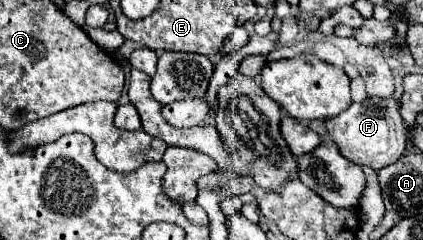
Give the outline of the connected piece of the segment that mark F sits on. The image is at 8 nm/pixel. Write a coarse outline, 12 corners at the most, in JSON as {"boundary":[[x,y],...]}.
{"boundary":[[374,96],[326,120],[342,156],[380,170],[404,154],[400,102]]}

